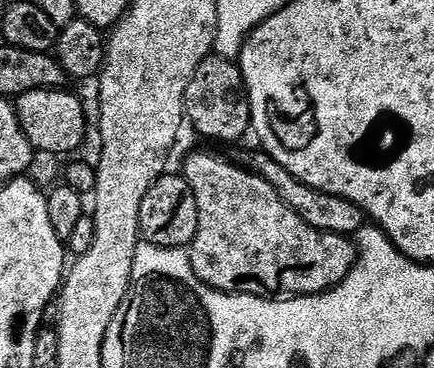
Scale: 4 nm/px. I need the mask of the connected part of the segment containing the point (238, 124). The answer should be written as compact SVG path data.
M215 54L206 57L198 70L194 70L190 86L186 86L184 114L190 128L192 124L193 130L208 140L221 140L224 144L232 144L244 135L249 135L252 111L248 105L248 93L244 90L239 63Z

